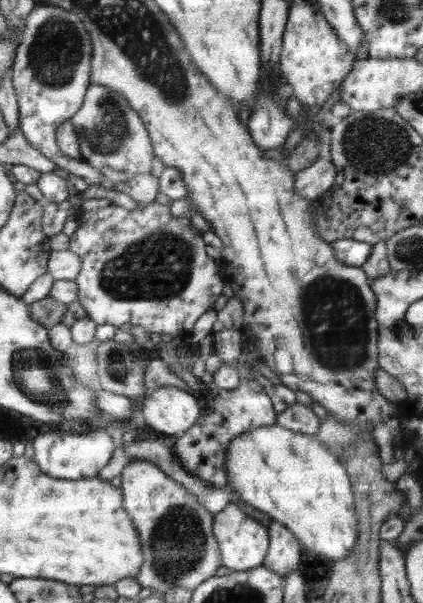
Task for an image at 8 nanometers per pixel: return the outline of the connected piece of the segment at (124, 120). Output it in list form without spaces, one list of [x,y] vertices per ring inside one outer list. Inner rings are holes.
[[[90,84],[83,104],[70,117],[70,121],[78,136],[81,159],[96,167],[114,184],[146,174],[152,169],[155,155],[148,130],[120,92],[100,84]]]

